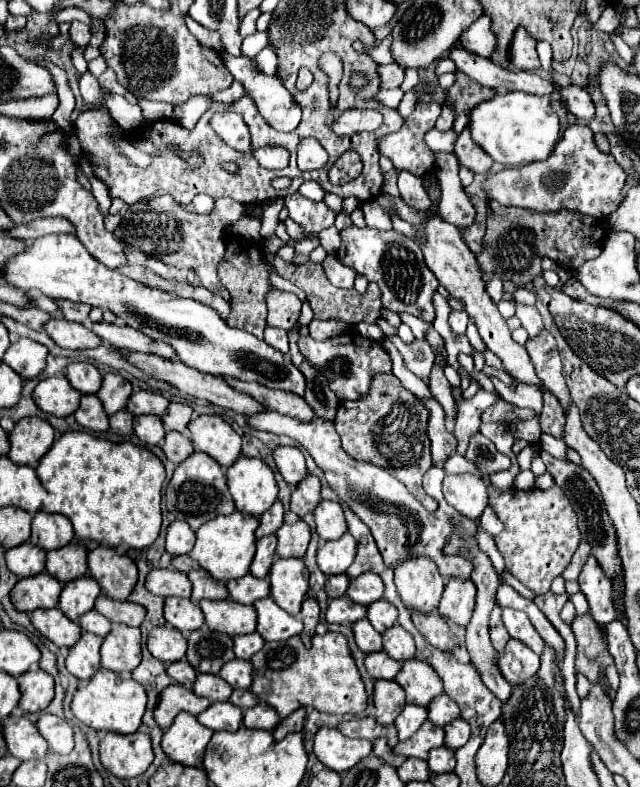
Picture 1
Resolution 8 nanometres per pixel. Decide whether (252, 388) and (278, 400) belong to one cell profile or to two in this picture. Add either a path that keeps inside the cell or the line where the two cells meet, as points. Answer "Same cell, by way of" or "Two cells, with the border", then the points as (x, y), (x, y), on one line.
Same cell, by way of (267, 397)

